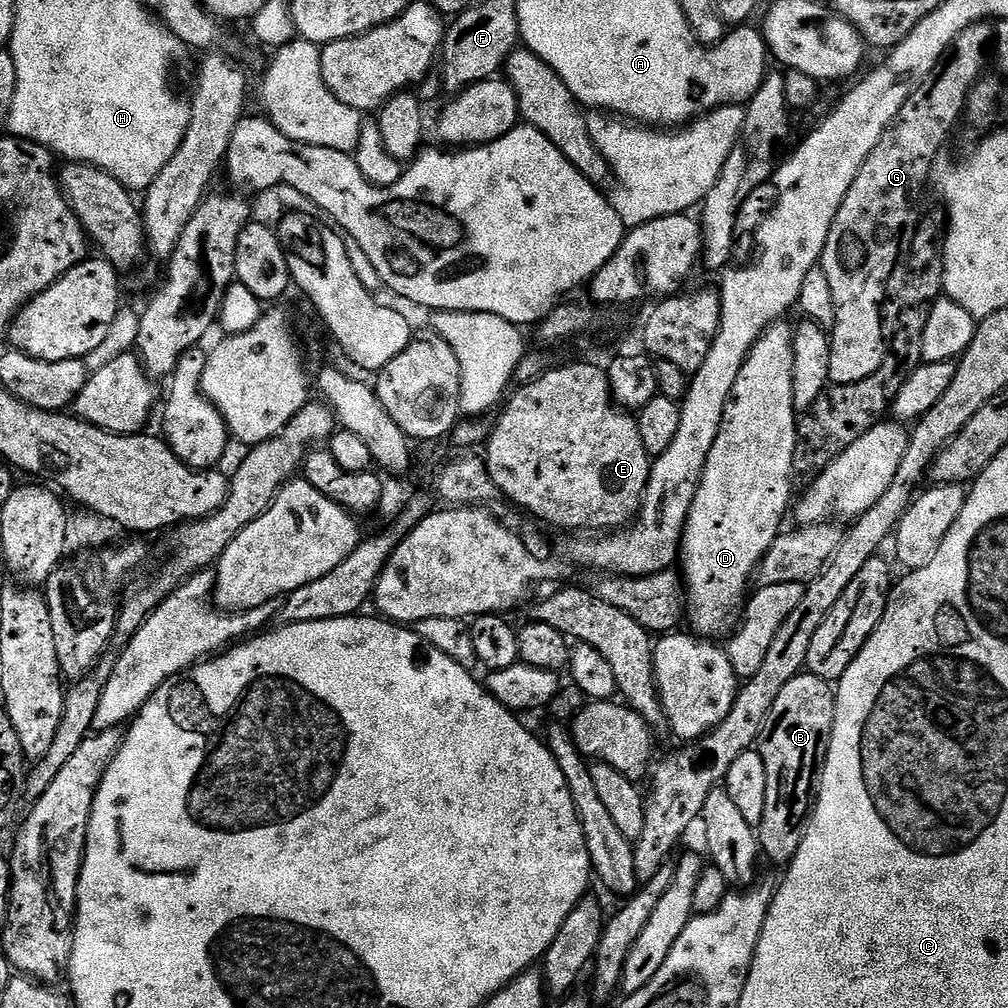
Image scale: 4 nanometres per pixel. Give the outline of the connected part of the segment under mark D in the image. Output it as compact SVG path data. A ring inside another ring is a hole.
M786 323L771 324L758 338L758 342L754 342L742 370L738 370L738 382L734 382L734 390L728 396L718 438L714 438L714 446L710 446L704 473L680 539L678 568L682 573L686 597L686 624L700 638L727 637L739 625L746 604L746 593L749 591L748 580L750 584L760 566L760 559L780 535L780 523L787 512L789 515L794 500L792 459L798 413L794 406L792 378L794 328L791 323Z

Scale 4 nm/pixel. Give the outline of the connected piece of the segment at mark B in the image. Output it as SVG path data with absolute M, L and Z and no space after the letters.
M801 674L782 686L782 694L778 694L774 706L770 706L768 717L760 731L758 751L762 754L762 762L766 762L766 810L762 813L758 839L761 853L781 866L792 863L794 854L798 854L798 846L802 846L804 831L808 829L808 819L812 817L820 786L820 772L828 753L828 739L832 737L835 713L836 694L833 685L817 676Z

